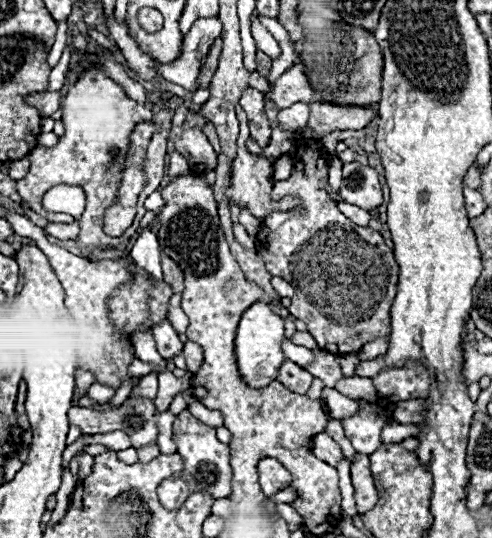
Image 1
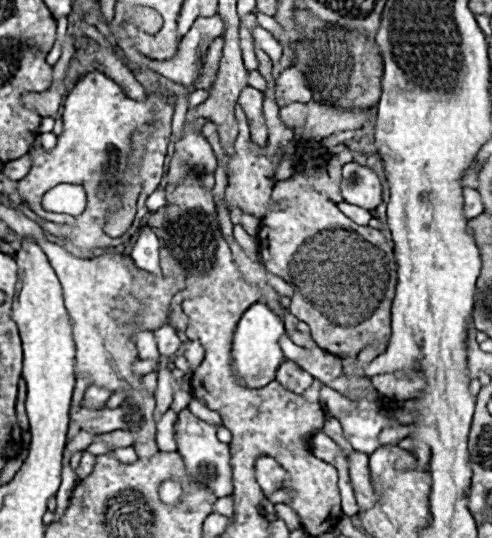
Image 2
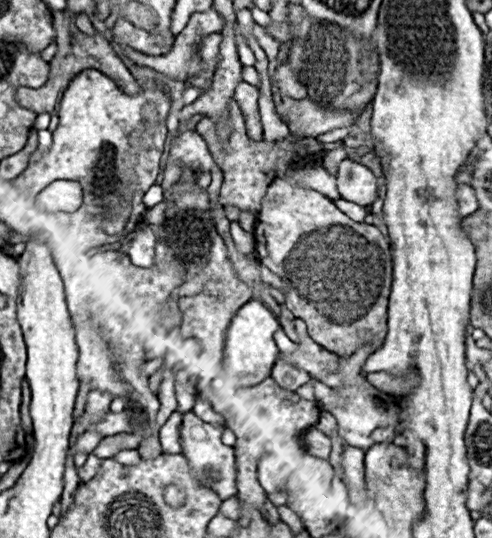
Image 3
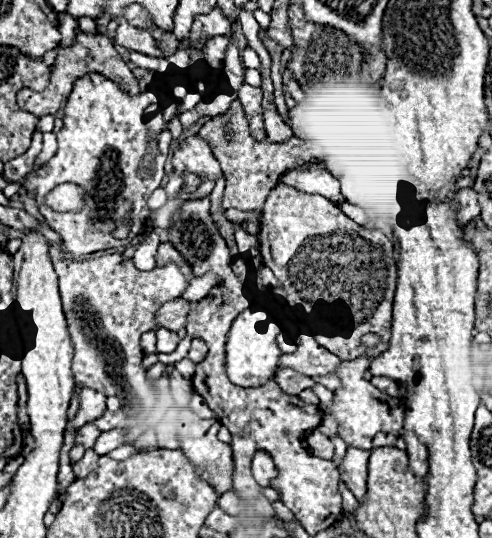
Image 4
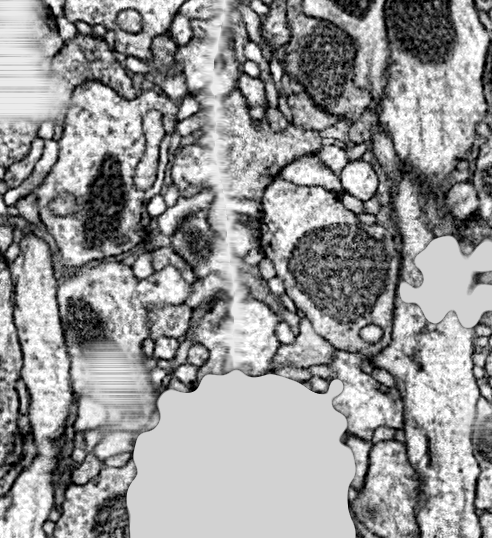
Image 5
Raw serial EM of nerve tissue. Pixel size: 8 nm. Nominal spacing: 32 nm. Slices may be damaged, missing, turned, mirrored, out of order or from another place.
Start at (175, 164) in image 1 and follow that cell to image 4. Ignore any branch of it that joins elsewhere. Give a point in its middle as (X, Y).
(176, 183)

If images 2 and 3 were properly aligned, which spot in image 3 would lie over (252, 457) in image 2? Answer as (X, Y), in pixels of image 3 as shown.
(257, 459)

